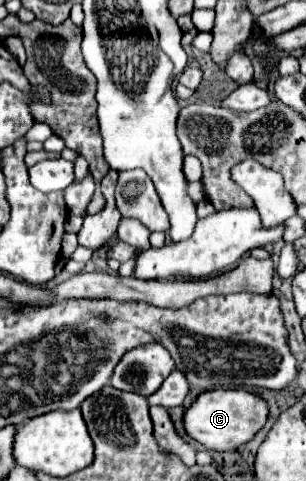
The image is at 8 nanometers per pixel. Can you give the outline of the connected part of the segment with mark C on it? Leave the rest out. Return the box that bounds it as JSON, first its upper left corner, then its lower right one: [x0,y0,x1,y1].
[182,390,268,450]

